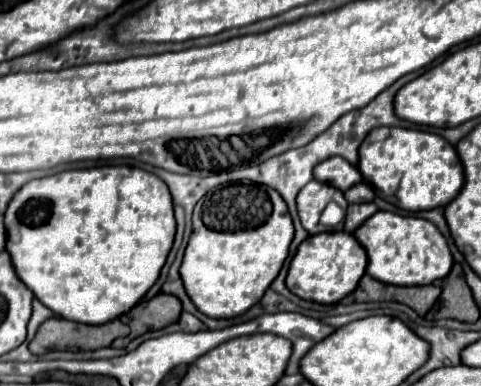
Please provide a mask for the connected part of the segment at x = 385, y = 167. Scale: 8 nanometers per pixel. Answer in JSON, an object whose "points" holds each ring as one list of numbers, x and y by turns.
{"points":[[383,126,371,130,359,148,357,168,379,198,409,212,443,208,461,192,465,184,463,164,455,146,437,134,413,128]]}

